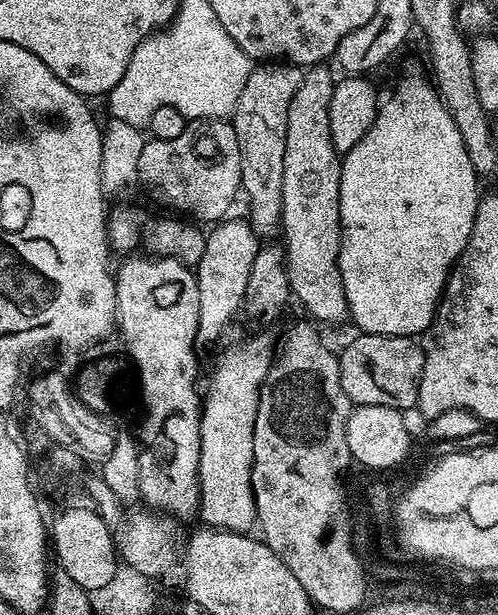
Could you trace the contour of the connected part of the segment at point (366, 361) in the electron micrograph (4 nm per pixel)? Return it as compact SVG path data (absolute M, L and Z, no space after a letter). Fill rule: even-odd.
M406 335L355 336L339 352L340 380L346 397L355 406L386 405L397 409L416 407L416 394L420 388L424 348L415 338Z

